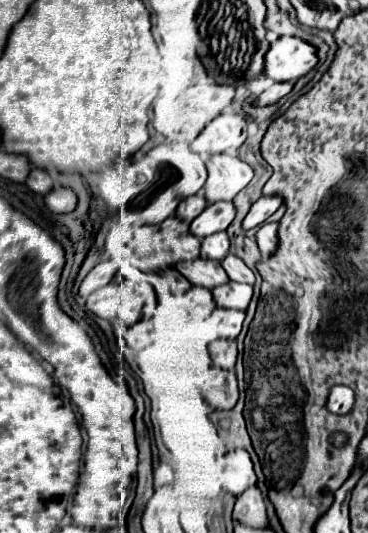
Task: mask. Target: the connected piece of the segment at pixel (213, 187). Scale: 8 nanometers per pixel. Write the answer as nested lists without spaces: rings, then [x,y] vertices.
[[[215,154],[207,160],[207,182],[203,186],[207,202],[233,200],[251,180],[253,168],[237,156]]]

